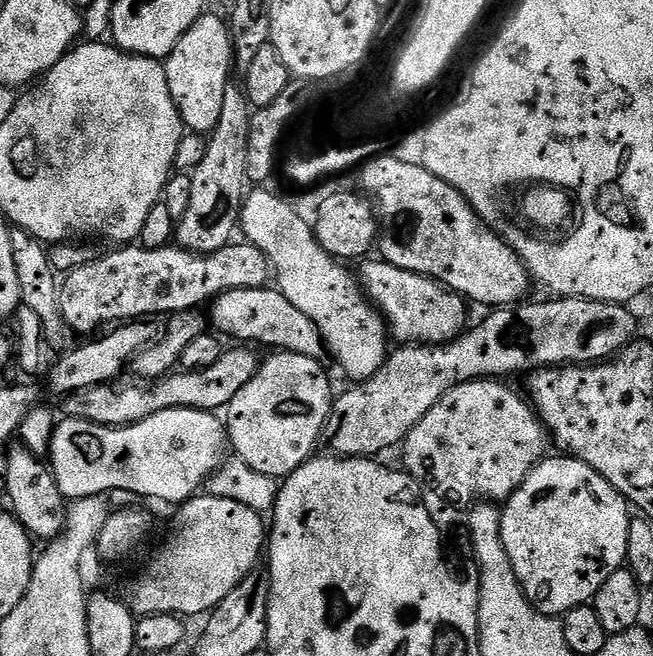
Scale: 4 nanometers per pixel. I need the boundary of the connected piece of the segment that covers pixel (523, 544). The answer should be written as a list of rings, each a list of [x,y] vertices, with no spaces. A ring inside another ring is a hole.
[[[567,454],[555,455],[549,455],[531,468],[522,486],[508,497],[500,514],[500,541],[525,598],[537,612],[560,618],[578,606],[595,601],[606,578],[625,567],[630,505],[606,478],[586,466],[586,462]]]

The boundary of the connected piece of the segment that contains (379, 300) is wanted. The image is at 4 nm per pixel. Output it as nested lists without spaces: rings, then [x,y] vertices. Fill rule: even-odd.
[[[379,258],[365,259],[360,266],[358,279],[365,296],[384,317],[389,333],[395,339],[397,336],[401,345],[449,344],[469,327],[469,305],[464,297],[449,292],[443,284],[437,284],[428,276],[419,276],[387,264]]]

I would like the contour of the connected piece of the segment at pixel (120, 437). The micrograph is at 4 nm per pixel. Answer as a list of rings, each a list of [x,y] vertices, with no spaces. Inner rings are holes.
[[[171,408],[139,420],[137,424],[123,426],[95,424],[83,418],[61,419],[48,448],[52,477],[68,502],[103,497],[108,494],[106,492],[133,492],[136,496],[149,496],[152,500],[165,500],[179,506],[197,495],[222,463],[224,448],[226,452],[226,428],[218,417],[216,412],[203,412],[197,408]]]

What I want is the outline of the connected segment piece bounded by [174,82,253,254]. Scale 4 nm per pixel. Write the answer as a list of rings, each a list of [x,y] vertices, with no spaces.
[[[229,82],[226,86],[226,94],[222,98],[222,114],[218,114],[218,126],[207,137],[206,158],[198,162],[198,166],[190,174],[190,206],[186,206],[186,214],[177,223],[174,240],[179,247],[188,252],[203,254],[205,252],[217,252],[230,243],[233,243],[237,235],[240,223],[240,210],[246,199],[246,187],[249,183],[248,167],[246,166],[246,146],[253,109],[248,102],[248,95],[244,93],[239,83]]]

